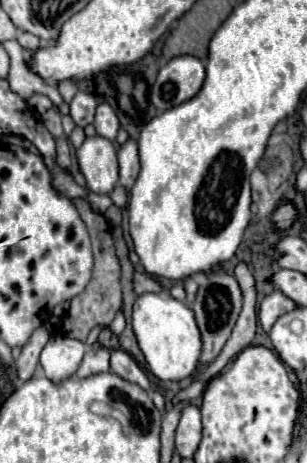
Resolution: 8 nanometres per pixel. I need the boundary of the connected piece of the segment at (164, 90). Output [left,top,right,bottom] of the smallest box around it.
[150,56,206,112]

